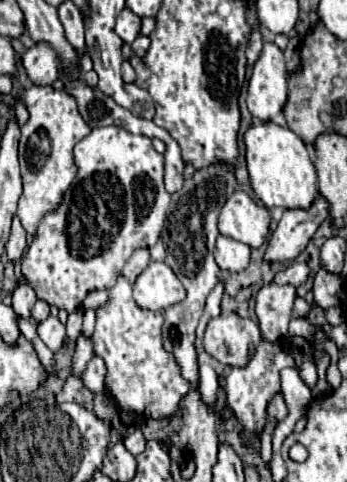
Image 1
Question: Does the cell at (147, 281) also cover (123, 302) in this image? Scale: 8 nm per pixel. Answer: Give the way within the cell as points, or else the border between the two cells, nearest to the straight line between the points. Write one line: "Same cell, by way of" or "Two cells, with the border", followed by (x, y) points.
Two cells, with the border (132, 284), (133, 299), (135, 299), (137, 305), (139, 305), (141, 309), (163, 313)

